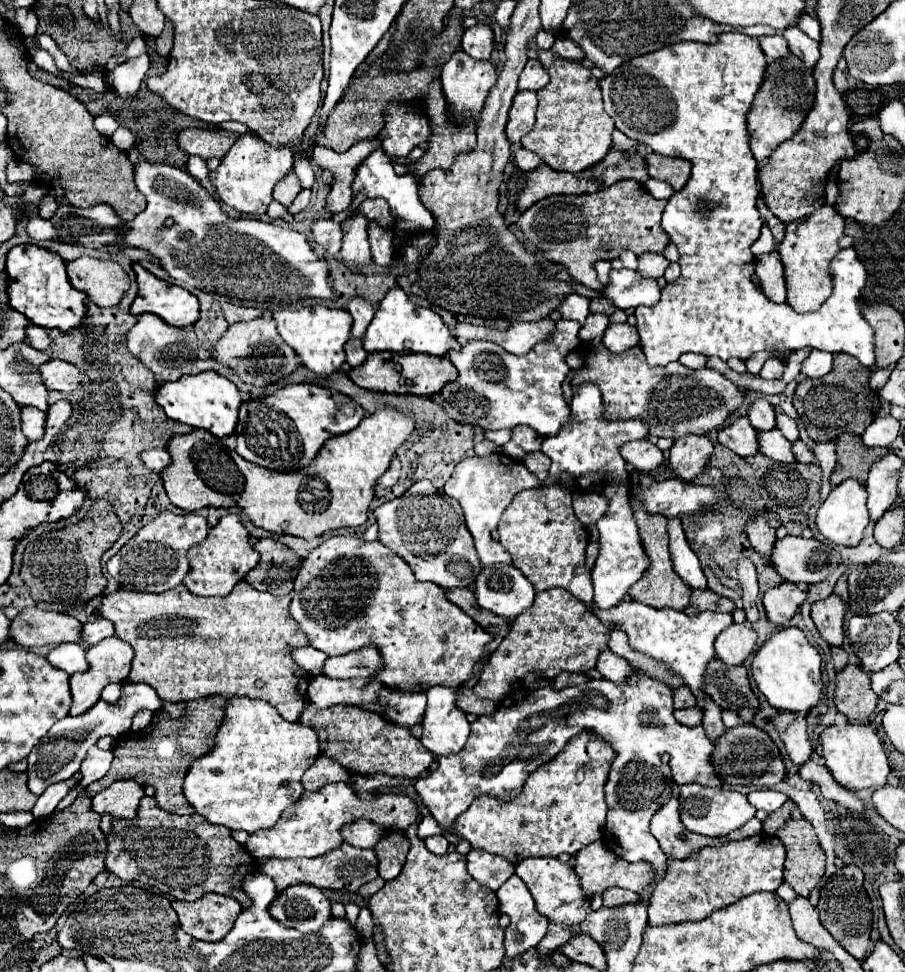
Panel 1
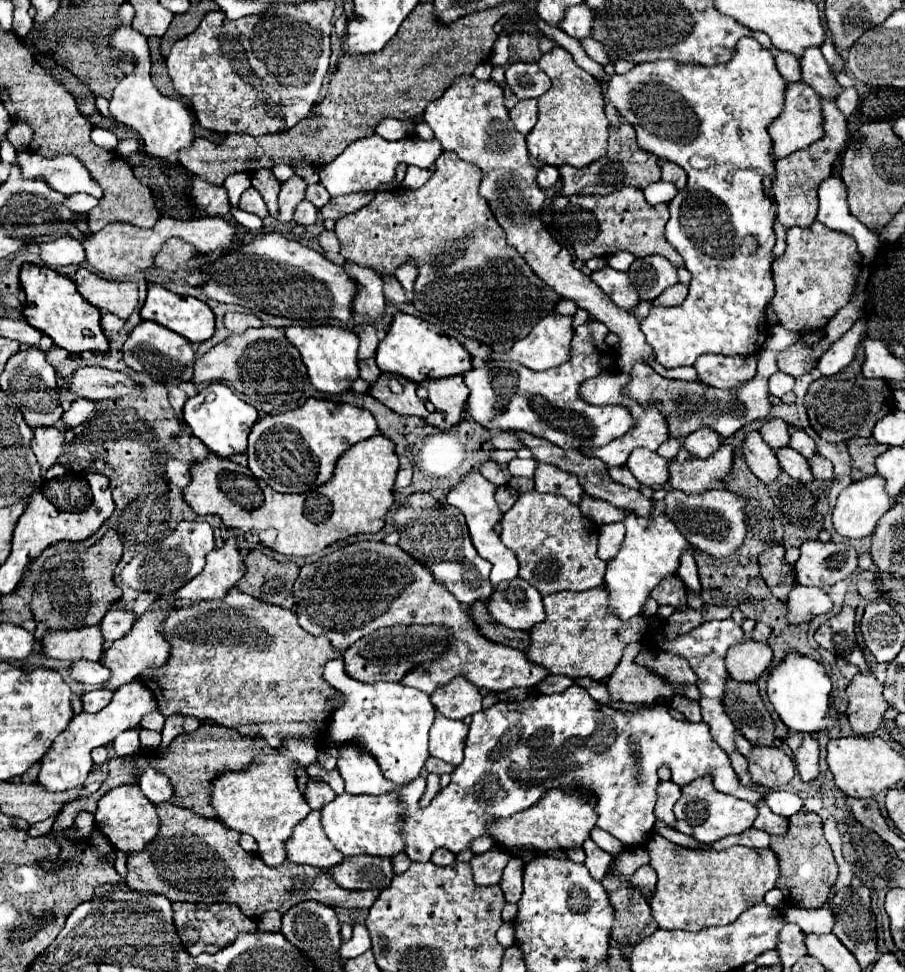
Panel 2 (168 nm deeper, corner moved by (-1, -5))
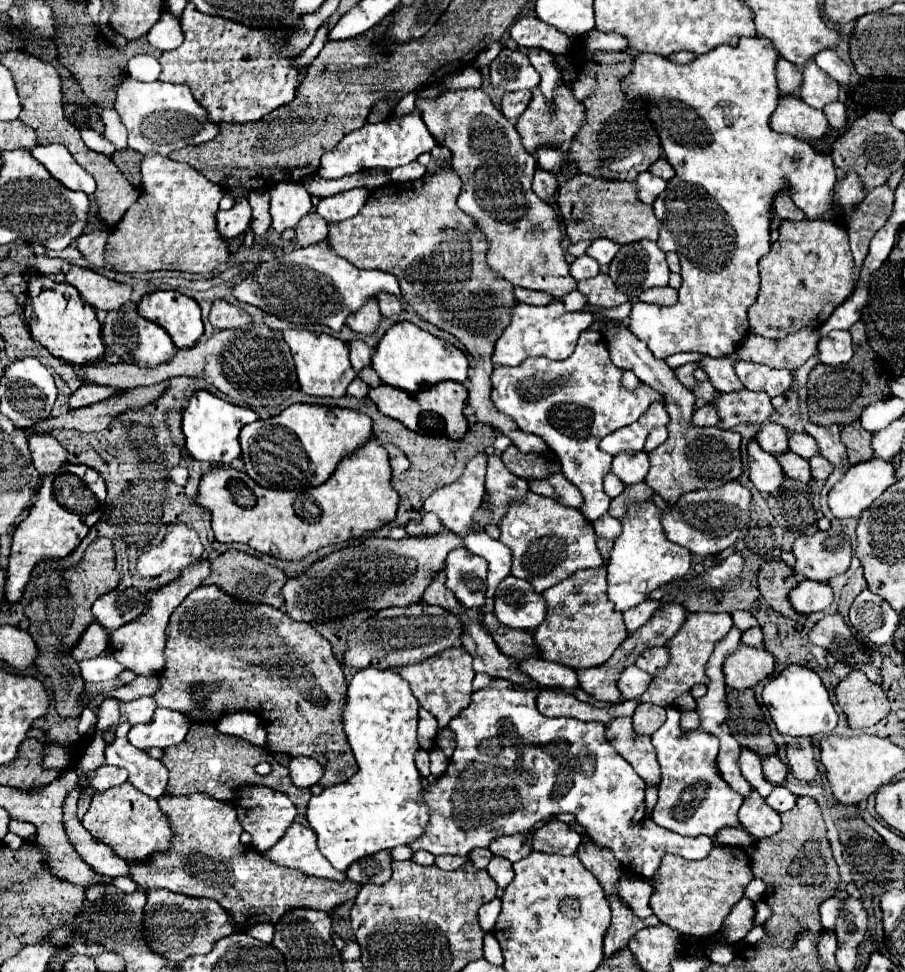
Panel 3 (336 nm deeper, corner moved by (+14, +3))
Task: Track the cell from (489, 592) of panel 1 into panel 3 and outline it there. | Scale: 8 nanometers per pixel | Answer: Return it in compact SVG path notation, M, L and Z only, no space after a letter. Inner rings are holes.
M509 577L501 581L495 599L495 615L513 629L535 631L547 615L543 595L535 593L529 581Z

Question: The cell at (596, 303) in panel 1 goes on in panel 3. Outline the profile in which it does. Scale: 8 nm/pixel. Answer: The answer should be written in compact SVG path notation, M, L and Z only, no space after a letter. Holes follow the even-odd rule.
M453 169L441 175L425 175L411 183L389 183L371 193L363 209L347 221L329 225L329 243L337 255L349 259L361 269L381 269L399 279L401 293L415 313L431 325L451 333L469 355L477 361L473 377L467 383L469 405L481 423L489 423L505 433L523 453L547 453L541 437L525 433L495 409L491 403L491 373L493 345L509 325L509 311L517 303L513 285L489 271L485 263L485 235L473 227L473 219L457 207L461 181Z

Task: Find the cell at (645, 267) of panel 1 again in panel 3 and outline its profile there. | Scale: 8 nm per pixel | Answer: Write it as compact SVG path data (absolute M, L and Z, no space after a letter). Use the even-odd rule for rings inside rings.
M649 239L621 245L609 267L615 287L629 297L639 297L651 287L665 287L669 281L665 253Z

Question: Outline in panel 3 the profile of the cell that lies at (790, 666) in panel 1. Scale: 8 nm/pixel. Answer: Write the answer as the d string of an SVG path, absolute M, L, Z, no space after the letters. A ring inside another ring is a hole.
M789 665L777 679L771 679L763 689L763 703L769 709L777 731L791 737L813 737L813 735L831 735L837 727L837 713L829 699L827 689L823 687L817 673L807 667Z

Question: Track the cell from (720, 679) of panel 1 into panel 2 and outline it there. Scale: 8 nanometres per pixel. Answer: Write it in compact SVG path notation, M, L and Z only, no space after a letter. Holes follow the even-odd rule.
M726 681L724 709L736 729L754 745L774 745L774 723L764 707L756 683Z

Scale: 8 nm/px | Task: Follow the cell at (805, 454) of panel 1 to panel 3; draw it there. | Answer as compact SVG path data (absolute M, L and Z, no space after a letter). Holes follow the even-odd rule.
M821 455L813 457L809 463L811 463L813 479L827 479L831 475L831 471L833 471L833 465L825 457L821 457Z

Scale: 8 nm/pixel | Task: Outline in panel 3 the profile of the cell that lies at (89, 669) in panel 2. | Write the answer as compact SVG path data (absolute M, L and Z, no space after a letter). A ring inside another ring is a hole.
M99 655L97 659L79 661L79 667L81 667L83 679L89 683L109 681L109 679L115 679L121 671L125 671L125 667L121 667L121 663L117 663L111 655Z

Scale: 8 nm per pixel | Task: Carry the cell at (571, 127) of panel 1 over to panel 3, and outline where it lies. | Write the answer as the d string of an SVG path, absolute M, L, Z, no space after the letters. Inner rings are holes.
M561 85L557 87L557 99L555 99L555 115L549 113L549 107L545 105L545 97L541 95L539 87L533 89L533 99L529 103L529 107L525 109L525 113L519 117L517 121L517 131L521 135L521 141L523 141L523 147L535 155L537 147L549 143L551 147L557 147L561 143L567 143L573 139L573 135L577 135L581 123L585 121L585 109L581 107L581 101L577 101L571 93L571 89L567 85Z

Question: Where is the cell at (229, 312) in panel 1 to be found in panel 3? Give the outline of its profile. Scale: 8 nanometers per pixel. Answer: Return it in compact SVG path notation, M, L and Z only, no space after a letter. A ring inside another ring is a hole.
M215 299L209 311L209 323L215 329L237 329L251 323L251 315L241 307L227 303L225 299Z

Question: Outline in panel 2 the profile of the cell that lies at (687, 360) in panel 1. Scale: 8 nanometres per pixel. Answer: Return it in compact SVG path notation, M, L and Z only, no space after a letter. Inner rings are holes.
M700 355L694 363L694 369L702 383L720 389L732 389L756 375L756 361L758 355L752 355L750 359Z

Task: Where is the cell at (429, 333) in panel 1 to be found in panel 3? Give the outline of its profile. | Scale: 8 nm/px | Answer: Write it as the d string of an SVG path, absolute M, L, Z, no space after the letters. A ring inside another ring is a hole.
M403 321L393 325L377 345L373 353L371 367L377 371L381 381L385 385L391 385L395 389L407 391L407 393L419 393L431 385L437 385L441 381L459 381L465 383L469 379L469 361L467 357L453 345L445 343L443 339L419 329L417 325Z

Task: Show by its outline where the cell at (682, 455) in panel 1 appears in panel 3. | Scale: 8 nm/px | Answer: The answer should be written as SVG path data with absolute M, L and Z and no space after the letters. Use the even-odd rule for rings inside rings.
M703 405L693 415L693 425L697 425L697 427L711 427L717 423L719 423L719 415L713 405Z

